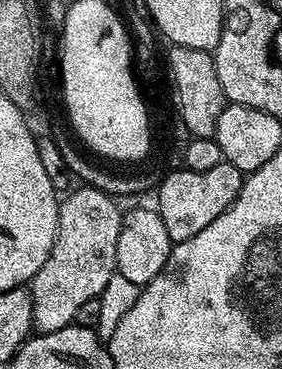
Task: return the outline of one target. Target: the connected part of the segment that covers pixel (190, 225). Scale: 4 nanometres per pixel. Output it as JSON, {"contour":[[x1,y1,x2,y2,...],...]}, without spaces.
{"contour":[[229,164,208,168,208,172,203,174,170,173,172,174,167,178,163,177,160,182,160,191,162,190,160,213,164,220,164,228,168,228,171,243,183,242,186,238,196,236,200,228,208,228,208,224,216,220,216,216,234,202,234,197,240,192,244,181,243,171]]}

